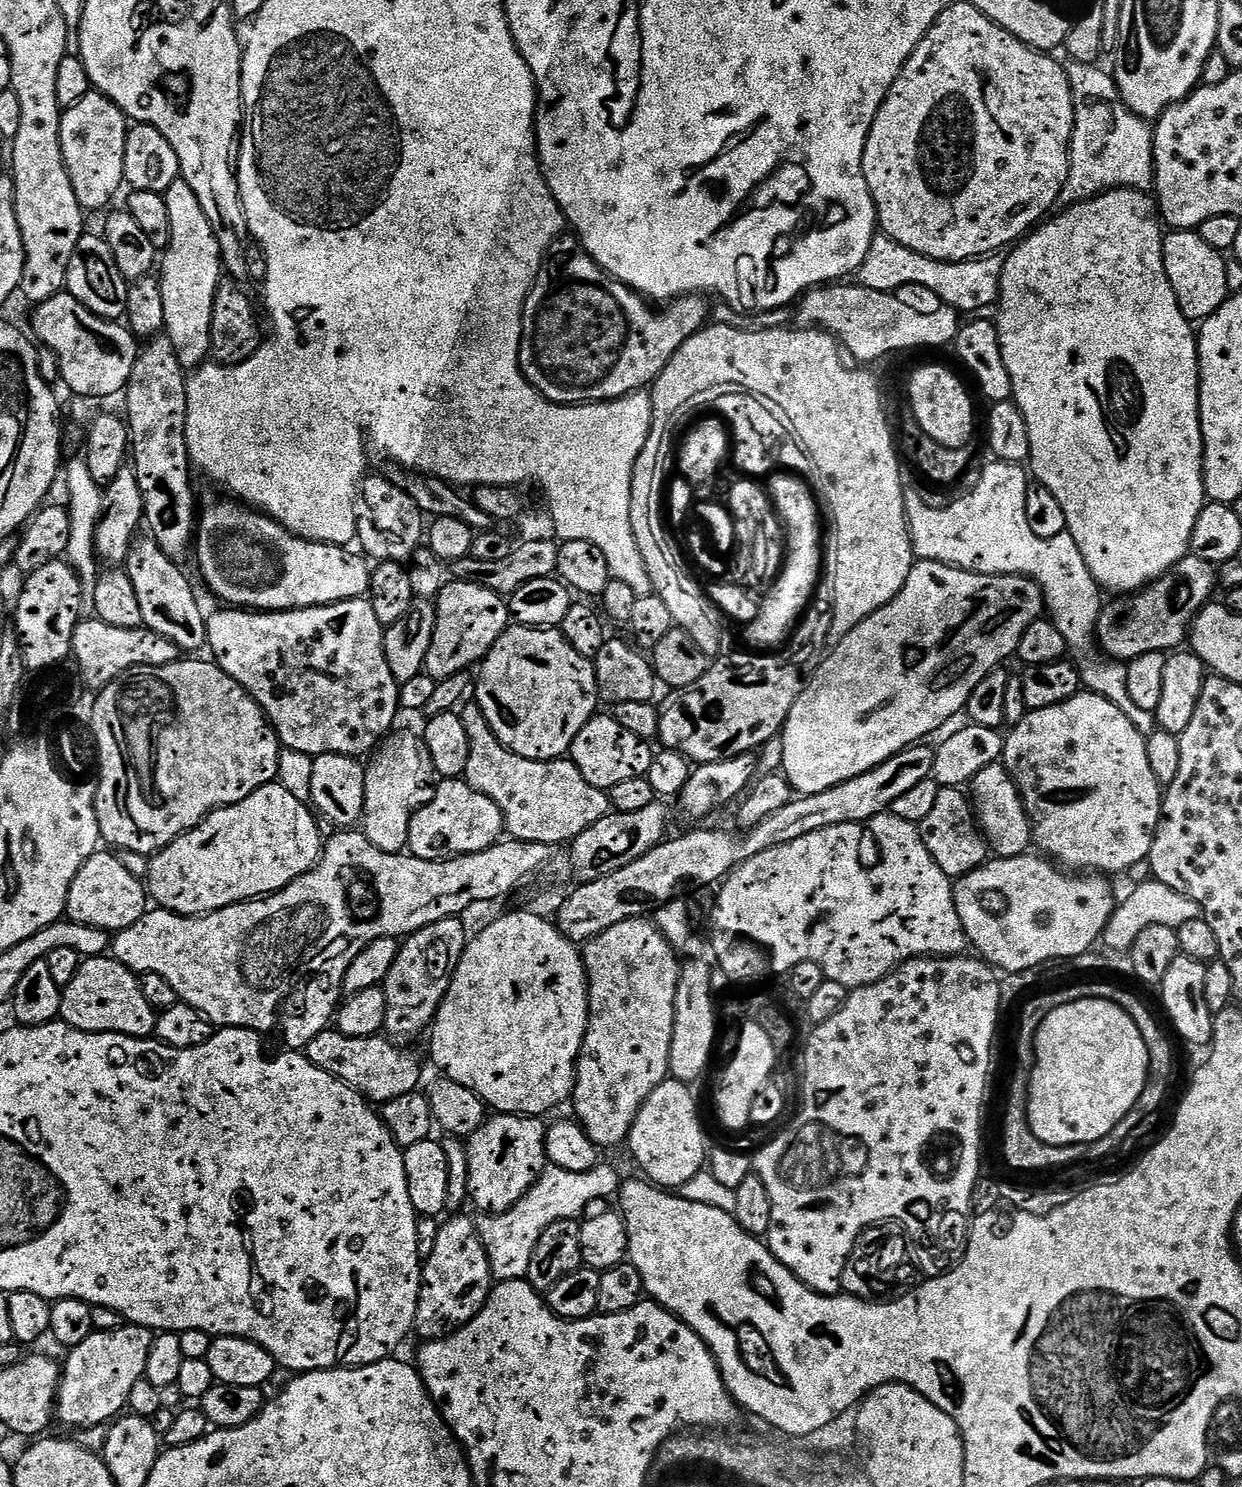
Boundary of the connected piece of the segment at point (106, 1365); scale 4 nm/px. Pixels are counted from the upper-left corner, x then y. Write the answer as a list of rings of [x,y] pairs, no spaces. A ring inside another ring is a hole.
[[[128,1324],[109,1332],[94,1331],[86,1342],[71,1349],[67,1353],[68,1361],[62,1364],[60,1392],[56,1395],[58,1420],[79,1430],[98,1428],[115,1421],[127,1409],[124,1407],[132,1391],[139,1386],[140,1380],[142,1384],[145,1379],[153,1339],[152,1329]]]

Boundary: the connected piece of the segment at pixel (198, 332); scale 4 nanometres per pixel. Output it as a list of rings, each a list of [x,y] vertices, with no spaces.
[[[184,179],[174,181],[162,195],[170,214],[172,235],[158,264],[162,304],[166,306],[164,332],[185,369],[195,370],[209,359],[212,351],[211,312],[216,288],[222,281],[218,238],[214,238],[214,230],[198,203],[198,197]]]

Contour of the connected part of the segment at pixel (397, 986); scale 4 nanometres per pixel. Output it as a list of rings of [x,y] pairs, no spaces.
[[[460,918],[439,920],[413,932],[400,944],[400,953],[382,985],[386,994],[384,1032],[389,1037],[408,1042],[404,1040],[412,1040],[423,1032],[425,1035],[431,1029],[436,1009],[446,998],[446,990],[450,990],[450,982],[470,939],[469,933],[464,933],[462,921]]]

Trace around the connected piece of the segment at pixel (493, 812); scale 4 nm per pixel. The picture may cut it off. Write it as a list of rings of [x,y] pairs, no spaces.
[[[444,778],[437,783],[436,796],[416,809],[409,826],[407,851],[423,860],[442,860],[453,854],[484,852],[491,844],[497,843],[504,832],[504,815],[486,794],[474,790],[463,778]]]

